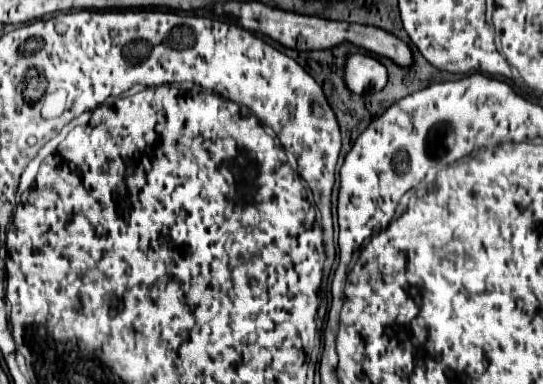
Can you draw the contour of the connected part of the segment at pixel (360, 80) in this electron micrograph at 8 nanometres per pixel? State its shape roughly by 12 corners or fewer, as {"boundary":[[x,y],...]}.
{"boundary":[[350,55],[344,79],[352,93],[384,89],[388,73],[378,59]]}

